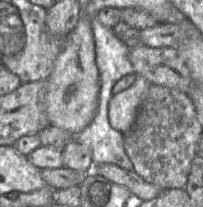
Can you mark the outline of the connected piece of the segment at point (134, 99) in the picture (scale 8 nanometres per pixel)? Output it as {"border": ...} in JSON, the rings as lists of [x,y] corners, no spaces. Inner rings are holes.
{"border":[[[137,76],[131,87],[112,95],[108,105],[108,120],[113,129],[125,134],[132,128],[150,85],[147,79]]]}

